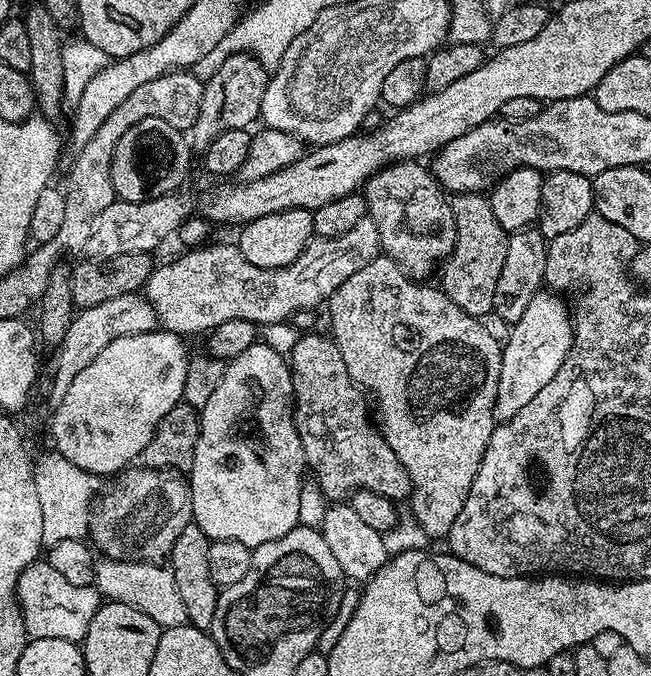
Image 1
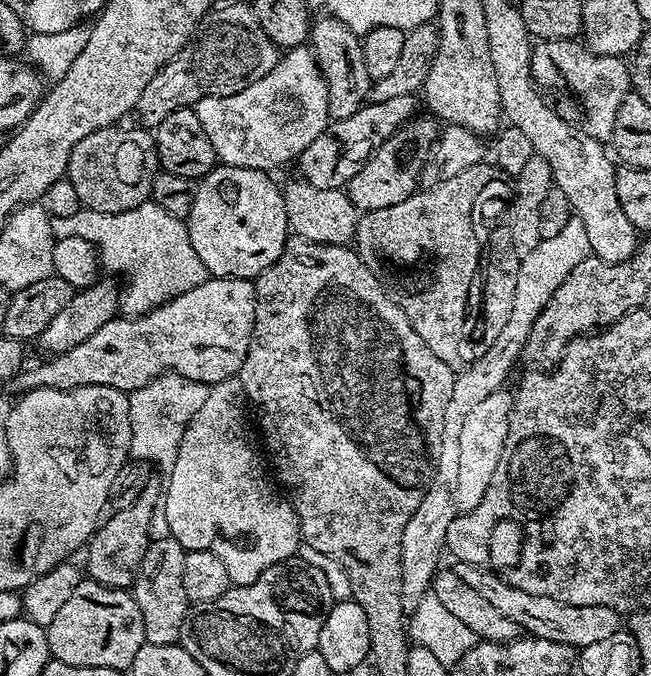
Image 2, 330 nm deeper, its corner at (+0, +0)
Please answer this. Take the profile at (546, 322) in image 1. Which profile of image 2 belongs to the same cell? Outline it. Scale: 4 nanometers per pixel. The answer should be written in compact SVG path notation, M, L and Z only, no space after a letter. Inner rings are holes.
M501 390L490 394L470 414L466 414L466 422L462 422L462 434L458 434L458 482L456 483L456 506L461 513L470 511L478 502L482 502L482 494L486 494L486 486L494 478L494 470L498 470L498 458L502 458L502 450L508 433L508 417L512 414L514 396L511 391Z

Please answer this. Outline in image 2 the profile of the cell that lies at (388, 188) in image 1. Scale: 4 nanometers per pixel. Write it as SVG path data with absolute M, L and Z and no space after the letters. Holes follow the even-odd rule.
M327 14L311 25L310 47L316 53L316 64L324 73L328 87L328 115L332 120L350 118L369 99L374 81L366 74L366 58L362 58L362 40L342 22Z

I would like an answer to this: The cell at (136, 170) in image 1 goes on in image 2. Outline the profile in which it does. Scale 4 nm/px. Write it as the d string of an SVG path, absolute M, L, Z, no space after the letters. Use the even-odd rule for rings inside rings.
M113 126L86 134L82 142L73 146L68 159L66 178L74 186L81 205L95 214L118 214L134 210L152 195L152 187L160 168L156 157L156 138L143 127Z

